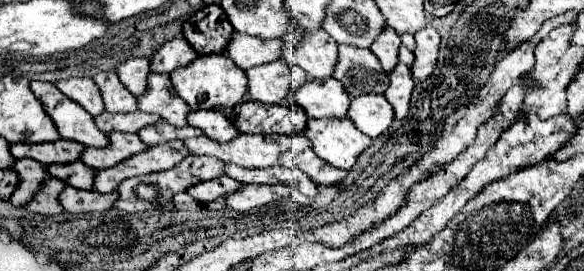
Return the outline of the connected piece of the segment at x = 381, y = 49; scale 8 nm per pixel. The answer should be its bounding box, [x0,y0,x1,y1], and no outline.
[371,27,401,73]

